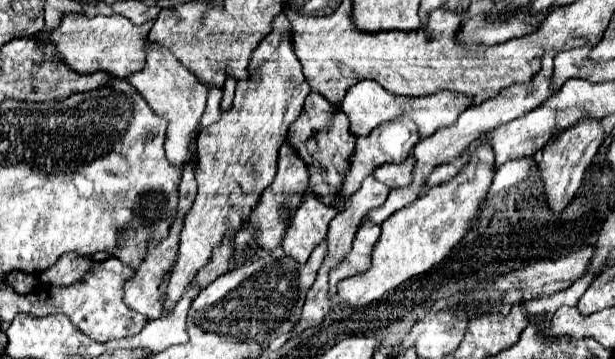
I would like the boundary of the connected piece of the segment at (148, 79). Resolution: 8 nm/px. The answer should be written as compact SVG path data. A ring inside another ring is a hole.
M153 43L147 45L145 69L129 75L127 81L143 95L143 99L157 115L169 119L165 153L173 165L185 167L185 163L189 163L189 147L193 147L193 141L201 131L199 121L205 111L205 91L207 91L205 85L197 83L197 79L171 55L171 51L167 51L165 47L157 47Z

